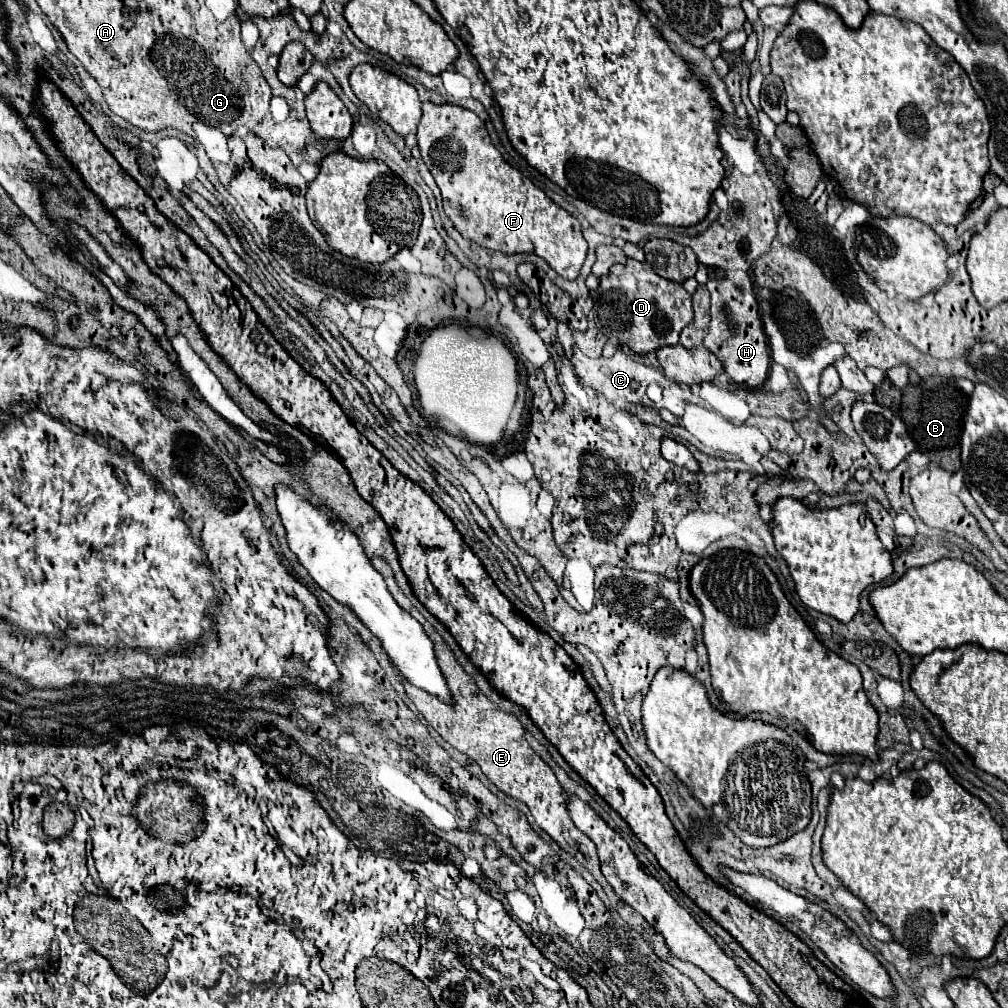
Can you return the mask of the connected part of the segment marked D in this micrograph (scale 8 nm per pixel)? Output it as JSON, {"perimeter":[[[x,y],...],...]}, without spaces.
{"perimeter":[[[627,260],[625,264],[615,264],[607,276],[601,278],[599,288],[593,296],[593,322],[597,328],[611,340],[623,346],[629,346],[635,354],[649,354],[663,346],[675,346],[679,342],[679,332],[693,320],[691,308],[691,294],[685,292],[683,284],[675,284],[671,280],[661,278],[649,262]]]}

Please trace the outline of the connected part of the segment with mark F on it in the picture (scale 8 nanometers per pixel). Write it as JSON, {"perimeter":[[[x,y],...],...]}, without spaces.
{"perimeter":[[[423,104],[423,116],[417,130],[417,146],[421,150],[421,158],[429,172],[433,174],[441,196],[443,210],[447,218],[453,222],[455,230],[465,238],[483,248],[505,252],[505,254],[537,254],[543,258],[561,278],[575,280],[579,276],[581,264],[587,254],[587,242],[583,240],[581,226],[577,218],[557,206],[541,188],[537,188],[529,178],[525,178],[519,170],[511,168],[499,150],[493,146],[483,122],[471,110],[465,110],[455,104]]]}

